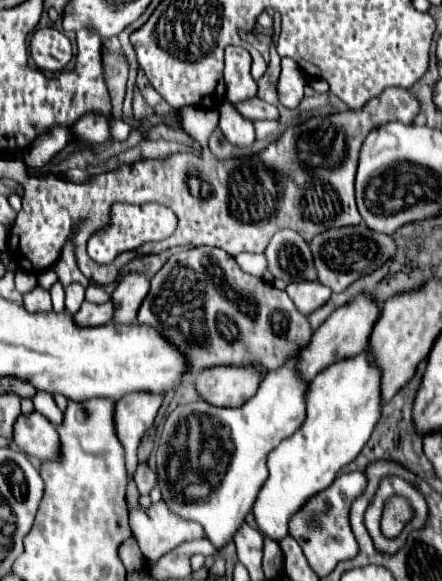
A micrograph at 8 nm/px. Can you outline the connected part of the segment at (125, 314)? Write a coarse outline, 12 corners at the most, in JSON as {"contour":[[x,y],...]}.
{"contour":[[128,273],[110,295],[112,323],[134,323],[150,281]]}

